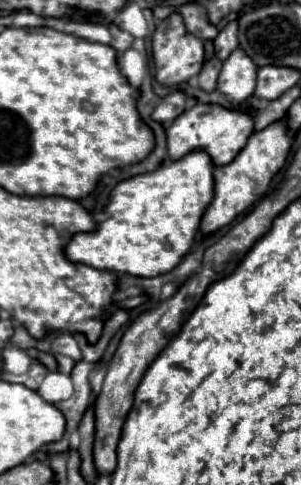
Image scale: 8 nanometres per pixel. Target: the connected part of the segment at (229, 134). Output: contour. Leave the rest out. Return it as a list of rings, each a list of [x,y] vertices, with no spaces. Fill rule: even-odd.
[[[198,102],[190,110],[182,112],[166,128],[168,156],[172,160],[178,160],[178,158],[190,154],[192,150],[204,150],[204,152],[210,154],[210,158],[216,166],[224,166],[224,164],[232,162],[238,156],[238,152],[242,150],[242,146],[246,144],[246,140],[254,132],[254,118],[256,118],[256,112],[252,108],[248,108],[248,110],[244,110],[244,108],[230,110],[230,108],[220,106],[220,104],[202,104],[202,102]]]

